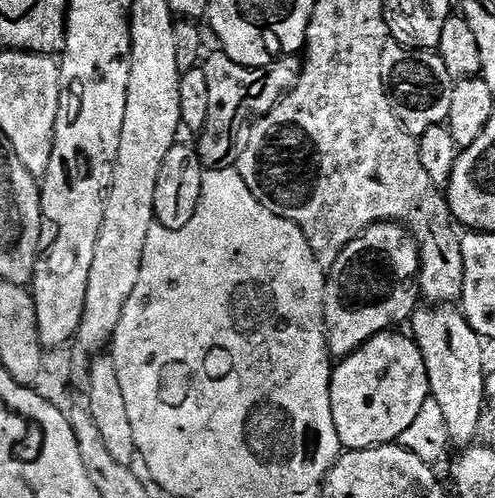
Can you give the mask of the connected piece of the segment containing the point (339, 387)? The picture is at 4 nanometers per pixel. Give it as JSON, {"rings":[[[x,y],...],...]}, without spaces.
{"rings":[[[399,331],[377,333],[368,339],[355,353],[341,358],[333,366],[330,374],[330,398],[332,399],[332,419],[336,423],[336,435],[340,435],[343,450],[371,449],[377,445],[395,444],[415,422],[420,407],[431,398],[428,383],[428,367],[424,367],[424,355],[413,336],[406,337]]]}

